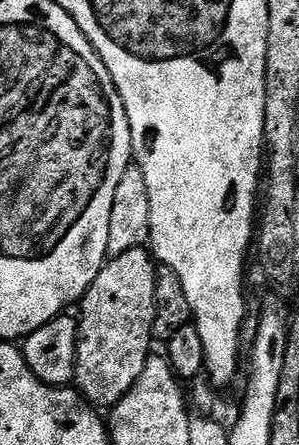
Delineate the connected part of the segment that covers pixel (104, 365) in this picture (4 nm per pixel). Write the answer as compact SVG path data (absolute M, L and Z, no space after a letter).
M149 249L124 252L120 256L110 258L102 271L96 276L94 283L88 288L86 297L80 303L80 321L78 323L78 351L76 352L76 368L73 385L79 394L95 408L112 408L136 384L140 372L144 372L144 364L152 353L150 342L154 338L154 297L156 296L156 280L158 266Z

